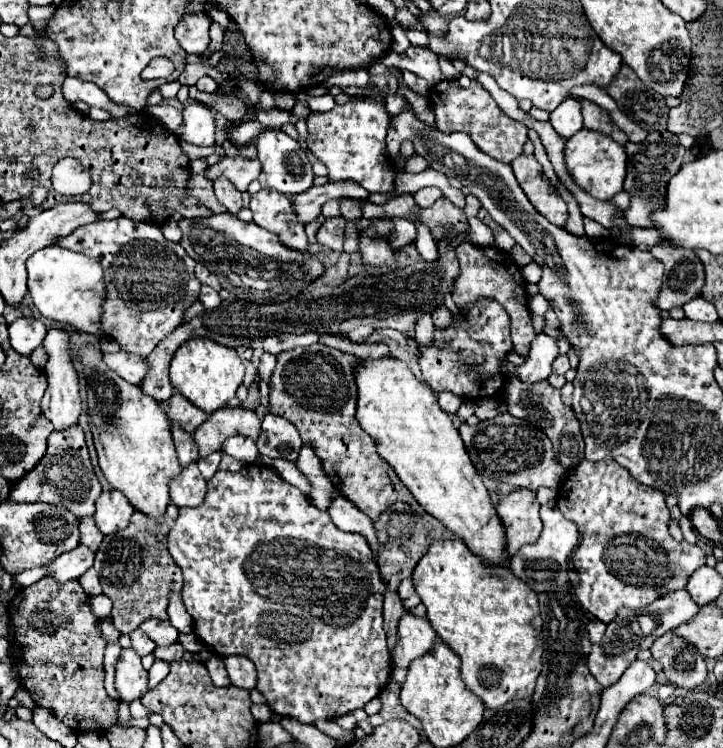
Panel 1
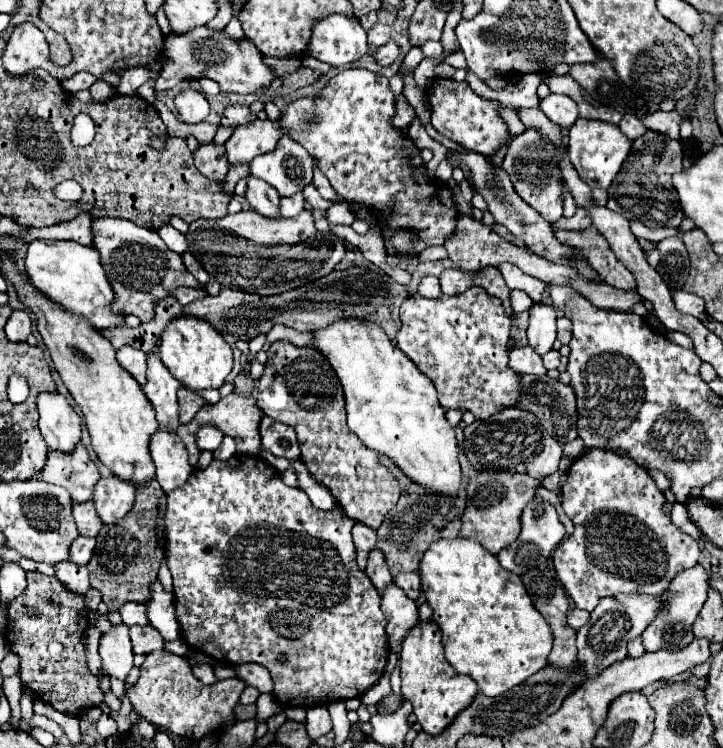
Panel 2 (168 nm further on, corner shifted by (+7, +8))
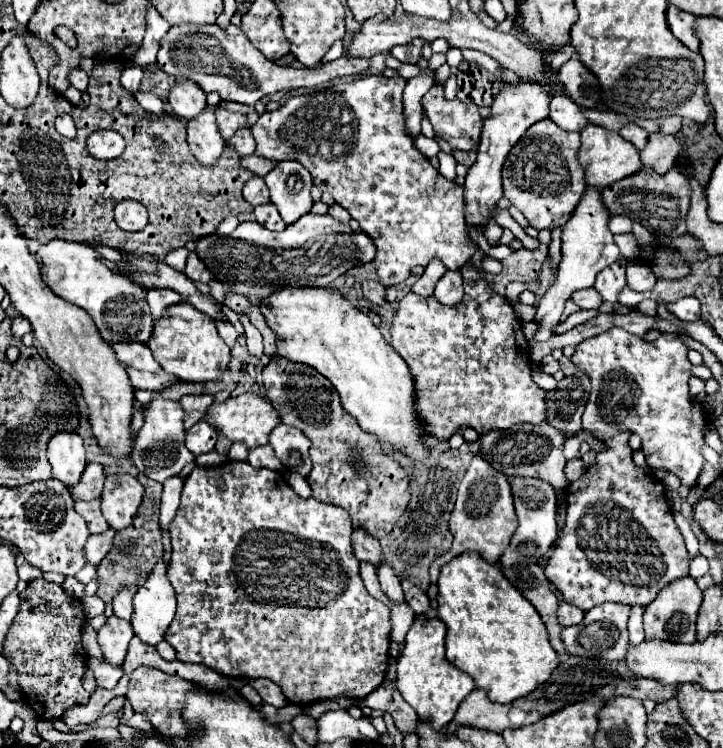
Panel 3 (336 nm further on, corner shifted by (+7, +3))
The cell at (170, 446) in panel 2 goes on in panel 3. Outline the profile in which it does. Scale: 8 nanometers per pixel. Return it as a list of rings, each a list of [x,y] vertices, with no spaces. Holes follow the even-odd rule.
[[[152,398],[148,404],[144,404],[142,410],[144,410],[142,412],[144,424],[142,424],[140,432],[136,434],[130,458],[132,458],[134,466],[138,468],[138,472],[146,474],[148,478],[152,478],[156,482],[164,482],[166,478],[180,474],[180,470],[188,462],[196,460],[196,456],[184,444],[184,438],[186,438],[184,410],[178,402],[172,402],[166,398]]]

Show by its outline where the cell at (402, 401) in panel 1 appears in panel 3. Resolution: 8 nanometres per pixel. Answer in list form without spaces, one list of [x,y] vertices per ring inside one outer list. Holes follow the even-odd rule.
[[[282,288],[274,290],[266,298],[260,300],[260,312],[266,324],[276,334],[276,354],[306,364],[326,376],[332,386],[338,390],[344,410],[358,420],[358,424],[374,434],[378,440],[386,440],[396,444],[404,454],[414,460],[424,460],[428,450],[422,444],[422,424],[414,412],[414,380],[406,362],[394,352],[390,344],[382,338],[380,330],[372,324],[372,320],[352,306],[338,290],[330,288]]]

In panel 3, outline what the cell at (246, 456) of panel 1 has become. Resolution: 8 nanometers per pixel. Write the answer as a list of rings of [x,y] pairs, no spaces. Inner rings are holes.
[[[200,420],[196,426],[192,426],[192,430],[188,430],[186,434],[186,446],[190,448],[192,454],[204,454],[214,450],[214,444],[218,440],[218,432],[206,422]]]

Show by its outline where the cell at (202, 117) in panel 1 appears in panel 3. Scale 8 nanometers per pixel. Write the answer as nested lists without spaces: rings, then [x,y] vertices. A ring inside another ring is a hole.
[[[180,80],[170,88],[168,102],[178,116],[190,120],[206,108],[206,92],[194,80]]]

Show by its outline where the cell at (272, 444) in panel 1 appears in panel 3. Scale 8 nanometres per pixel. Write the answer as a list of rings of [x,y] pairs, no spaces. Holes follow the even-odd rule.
[[[280,424],[278,428],[272,430],[270,436],[270,446],[276,452],[276,458],[290,470],[298,472],[302,476],[308,476],[312,470],[312,460],[310,460],[310,440],[304,436],[294,426]]]

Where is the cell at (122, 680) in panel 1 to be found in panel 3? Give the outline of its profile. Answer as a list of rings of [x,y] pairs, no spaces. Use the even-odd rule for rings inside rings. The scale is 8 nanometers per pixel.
[[[118,616],[106,618],[106,624],[98,630],[98,644],[102,648],[102,654],[108,662],[114,666],[120,666],[124,662],[128,642],[132,640],[132,624],[128,620],[122,620]]]

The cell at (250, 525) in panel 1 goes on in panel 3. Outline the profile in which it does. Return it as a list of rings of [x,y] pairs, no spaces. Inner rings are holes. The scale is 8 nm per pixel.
[[[230,460],[220,466],[212,466],[212,468],[196,466],[190,472],[190,476],[184,480],[180,508],[170,524],[172,560],[168,564],[168,580],[176,592],[178,610],[172,624],[164,632],[164,640],[172,644],[172,648],[176,650],[176,658],[180,662],[204,664],[228,678],[234,678],[234,676],[236,678],[268,678],[282,688],[288,702],[298,706],[308,706],[308,704],[314,704],[326,698],[336,698],[336,696],[350,696],[358,700],[366,698],[386,678],[386,670],[390,662],[388,650],[390,650],[392,628],[390,628],[388,606],[372,598],[362,584],[360,562],[356,560],[356,556],[352,556],[350,534],[352,534],[352,522],[348,512],[344,512],[344,508],[336,508],[332,504],[324,504],[314,498],[300,498],[290,488],[282,472],[274,472],[268,468],[258,470],[250,466],[250,462],[236,462],[236,460]]]

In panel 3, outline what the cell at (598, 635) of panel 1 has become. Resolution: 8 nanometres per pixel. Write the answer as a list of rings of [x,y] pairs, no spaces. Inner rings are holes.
[[[560,602],[558,604],[558,622],[562,626],[572,626],[572,624],[580,624],[580,620],[584,618],[584,612],[568,602]]]

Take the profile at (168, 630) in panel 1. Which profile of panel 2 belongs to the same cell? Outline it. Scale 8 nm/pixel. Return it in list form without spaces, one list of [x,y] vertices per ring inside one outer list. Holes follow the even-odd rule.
[[[126,603],[120,609],[122,621],[132,627],[132,625],[148,625],[148,615],[146,615],[146,605],[142,603]]]

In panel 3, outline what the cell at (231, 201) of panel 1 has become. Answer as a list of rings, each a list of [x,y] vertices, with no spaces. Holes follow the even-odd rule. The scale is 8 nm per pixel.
[[[210,110],[200,112],[188,120],[188,144],[196,160],[202,164],[216,164],[224,150],[224,140],[216,128],[216,116]]]

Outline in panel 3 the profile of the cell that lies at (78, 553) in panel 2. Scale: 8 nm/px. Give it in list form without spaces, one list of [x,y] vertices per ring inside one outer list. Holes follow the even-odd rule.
[[[106,530],[102,534],[92,534],[86,542],[86,548],[84,548],[84,554],[86,554],[86,560],[94,566],[100,564],[100,560],[112,550],[112,542],[114,542],[114,534],[116,530]]]

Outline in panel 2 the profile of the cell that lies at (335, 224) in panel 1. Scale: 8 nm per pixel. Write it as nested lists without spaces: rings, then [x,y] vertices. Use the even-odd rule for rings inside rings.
[[[334,203],[328,211],[326,211],[326,219],[330,225],[352,225],[354,215],[350,213],[346,203]]]

